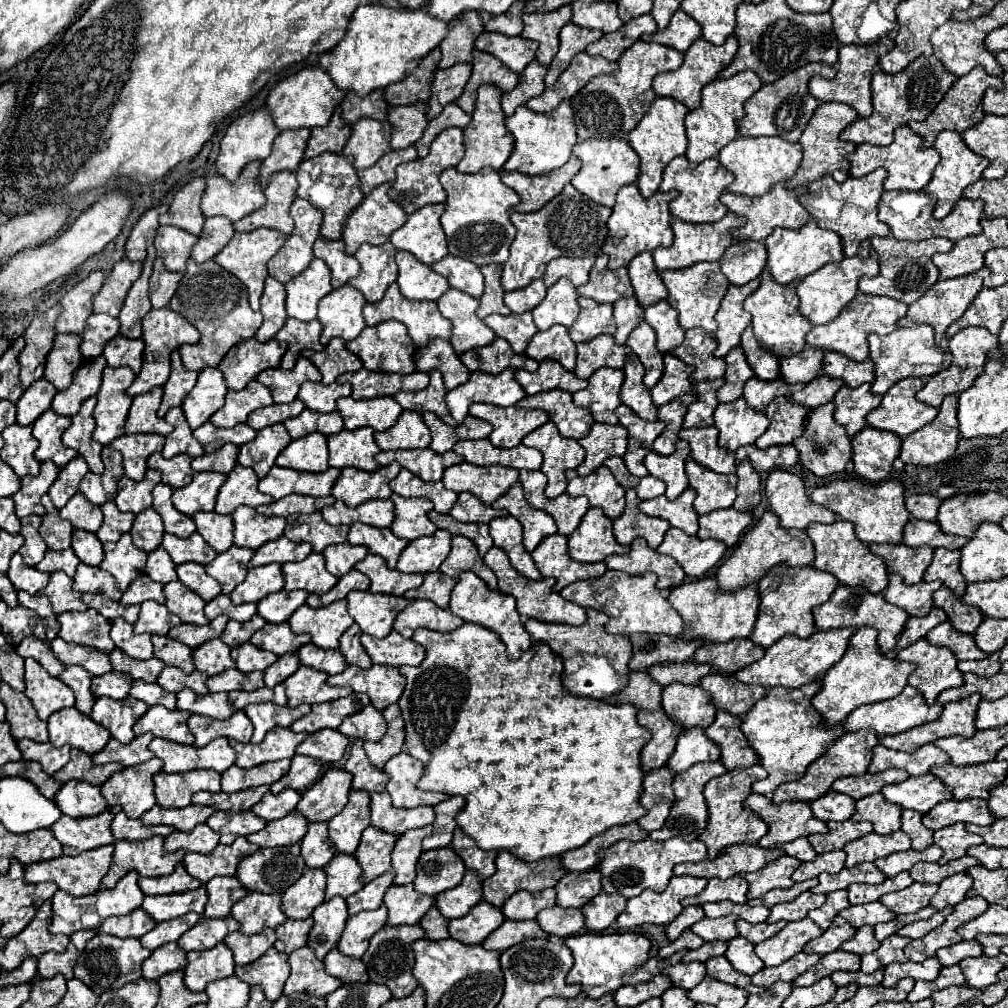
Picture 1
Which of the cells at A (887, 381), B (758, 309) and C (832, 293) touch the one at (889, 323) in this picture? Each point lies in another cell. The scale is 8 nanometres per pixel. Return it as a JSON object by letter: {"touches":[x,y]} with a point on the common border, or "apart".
{"A":{"touches":[879,334]},"B":{"touches":[806,334]},"C":{"touches":[839,313]}}

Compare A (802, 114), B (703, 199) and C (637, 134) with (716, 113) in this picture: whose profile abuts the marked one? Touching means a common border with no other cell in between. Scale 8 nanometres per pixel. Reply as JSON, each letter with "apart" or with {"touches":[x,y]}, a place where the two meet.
{"A":{"touches":[745,109]},"B":{"touches":[700,162]},"C":{"touches":[685,132]}}

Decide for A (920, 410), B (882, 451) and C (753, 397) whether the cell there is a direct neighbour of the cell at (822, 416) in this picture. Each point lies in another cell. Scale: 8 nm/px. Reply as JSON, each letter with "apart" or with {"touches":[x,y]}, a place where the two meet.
{"A":"apart","B":{"touches":[851,448]},"C":"apart"}

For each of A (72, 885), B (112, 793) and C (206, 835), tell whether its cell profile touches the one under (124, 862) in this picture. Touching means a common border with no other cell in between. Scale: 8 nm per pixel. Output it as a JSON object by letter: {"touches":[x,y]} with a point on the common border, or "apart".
{"A":{"touches":[109,865]},"B":"apart","C":{"touches":[172,850]}}

